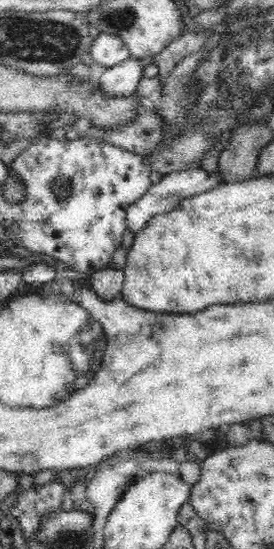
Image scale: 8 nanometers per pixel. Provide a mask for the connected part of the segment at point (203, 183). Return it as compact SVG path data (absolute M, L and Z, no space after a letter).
M202 168L181 170L180 172L170 172L163 176L158 184L153 184L144 196L142 196L135 204L132 204L126 212L127 228L133 233L140 232L144 228L150 226L150 222L154 215L168 213L174 211L174 208L178 208L182 200L190 198L190 196L196 196L196 194L202 194L202 192L208 192L217 188L221 180L221 172L206 172Z

